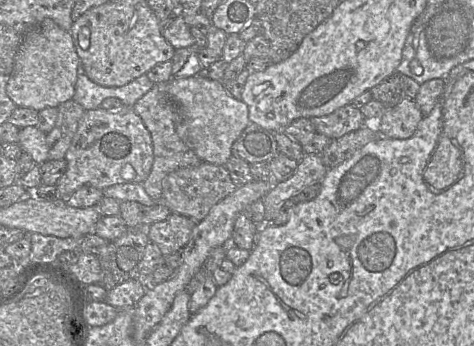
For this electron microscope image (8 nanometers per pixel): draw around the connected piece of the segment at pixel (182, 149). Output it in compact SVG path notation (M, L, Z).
M154 85L132 108L150 132L153 143L152 168L142 185L153 200L160 201L162 181L168 174L181 168L197 166L202 161L179 137L177 133L178 107L163 93L163 85Z

